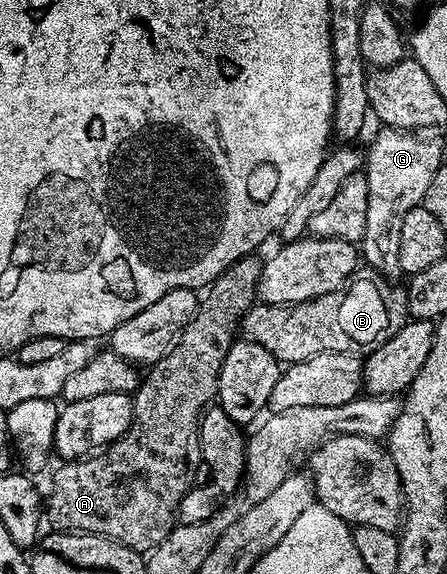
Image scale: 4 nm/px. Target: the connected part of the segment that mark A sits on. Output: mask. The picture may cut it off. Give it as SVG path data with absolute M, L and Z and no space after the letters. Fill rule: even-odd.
M255 254L246 255L236 263L232 263L213 283L209 283L203 294L199 296L195 315L193 315L190 322L180 330L175 343L172 344L172 348L170 348L157 363L151 364L151 366L147 368L148 375L146 371L146 374L141 378L140 385L136 388L132 401L132 420L123 437L114 440L113 443L108 444L107 448L101 450L99 453L93 453L82 459L64 461L59 464L61 467L52 475L52 492L46 495L46 502L42 507L42 519L49 532L101 535L107 539L112 539L116 543L121 543L122 546L128 547L137 553L151 553L159 543L166 541L166 537L172 532L172 528L177 522L182 497L193 486L194 472L202 463L200 458L200 417L204 413L204 408L209 406L209 404L217 398L216 390L218 389L219 373L222 369L223 359L226 357L227 351L237 338L238 328L241 326L244 315L254 306L258 299L260 274L262 273L264 265L259 258L257 260L256 258L257 256Z

